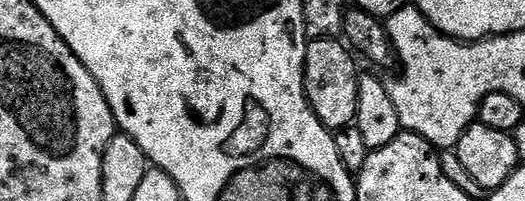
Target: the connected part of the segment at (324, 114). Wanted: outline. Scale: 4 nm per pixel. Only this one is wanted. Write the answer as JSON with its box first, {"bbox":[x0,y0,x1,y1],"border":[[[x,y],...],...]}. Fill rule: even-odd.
{"bbox":[304,39,360,130],"border":[[[339,39],[308,41],[304,63],[304,89],[314,114],[329,130],[347,128],[356,119],[360,76],[356,72],[355,59],[357,57]]]}

